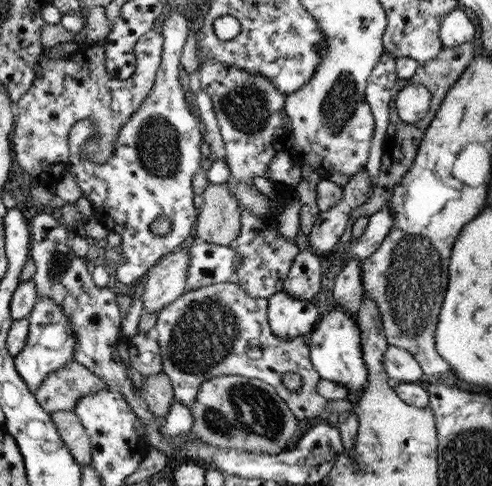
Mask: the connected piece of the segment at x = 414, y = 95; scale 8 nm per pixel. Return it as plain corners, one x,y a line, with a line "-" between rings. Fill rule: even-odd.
408,84
398,92
395,106
402,121
414,123
430,109
431,94
422,84

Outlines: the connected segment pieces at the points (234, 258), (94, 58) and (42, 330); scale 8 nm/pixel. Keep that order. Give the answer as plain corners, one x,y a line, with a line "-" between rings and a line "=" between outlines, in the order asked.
196,237
189,248
191,252
188,267
186,291
201,286
234,281
241,266
241,256
229,246
206,242
=
154,29
143,34
134,47
137,58
135,71
130,78
112,78
105,67
105,50
102,44
81,44
80,49
66,58
44,58
41,70
34,79
33,88
17,102
16,127
11,136
15,160
25,170
28,180
55,186
68,171
69,130
78,122
90,119
94,130
83,144
82,160
106,164
114,156
117,136
121,128
134,117
142,103
150,96
161,68
162,36
=
48,297
36,299
28,319
28,344
15,359
18,374
28,384
29,390
36,392
44,384
46,377
76,358
77,337
74,334
73,323
69,321
63,308

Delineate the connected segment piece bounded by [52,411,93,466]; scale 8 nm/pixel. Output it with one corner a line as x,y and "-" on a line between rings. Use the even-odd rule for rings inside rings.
58,411
52,413
52,420
77,462
82,466
91,464
93,460
92,444
84,424
81,423
80,416
74,414
74,411

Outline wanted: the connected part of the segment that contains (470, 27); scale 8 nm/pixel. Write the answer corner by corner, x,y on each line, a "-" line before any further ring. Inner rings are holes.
455,9
446,17
442,17
439,39
444,47
460,46
465,42
473,41
474,34
476,34
476,26
464,10

